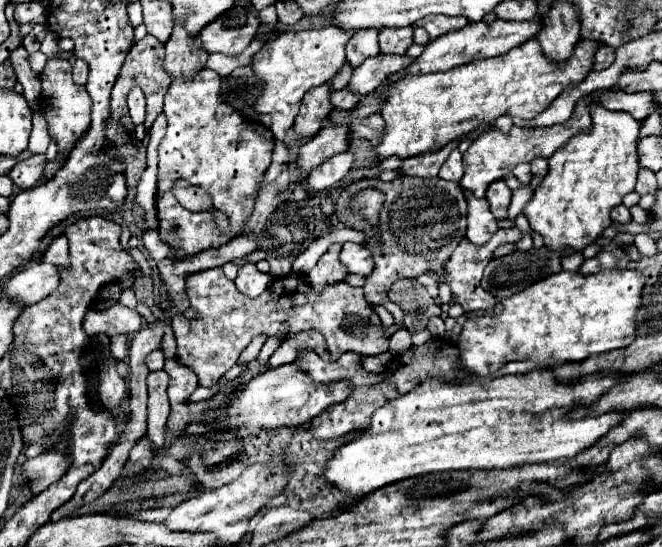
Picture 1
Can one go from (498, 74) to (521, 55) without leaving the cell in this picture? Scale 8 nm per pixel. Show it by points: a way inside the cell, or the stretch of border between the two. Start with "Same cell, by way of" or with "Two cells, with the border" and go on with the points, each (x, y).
Same cell, by way of (508, 64)

